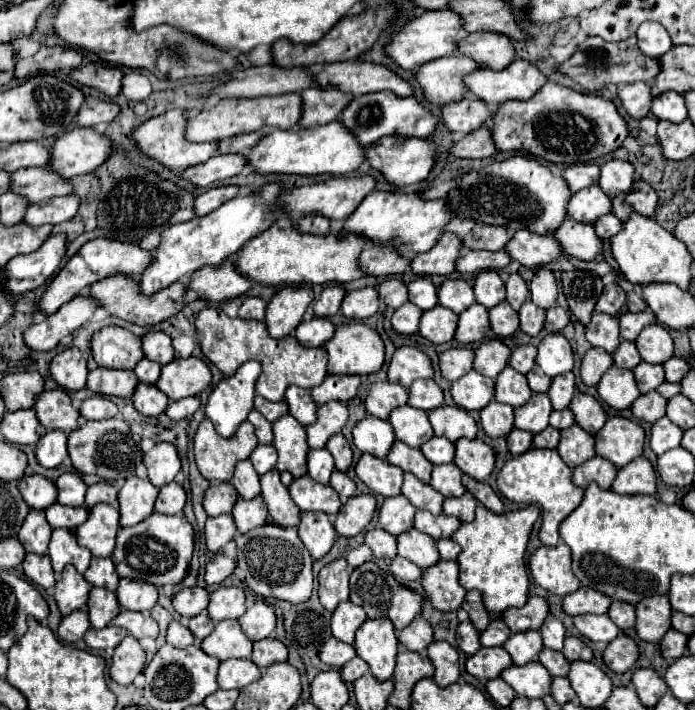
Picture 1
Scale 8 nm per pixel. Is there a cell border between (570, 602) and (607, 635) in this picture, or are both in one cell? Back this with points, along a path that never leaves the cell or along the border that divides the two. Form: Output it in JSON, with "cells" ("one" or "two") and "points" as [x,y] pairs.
{"cells":"two","points":[[573,617],[580,616],[581,614],[586,613],[593,613],[598,615],[607,613]]}

